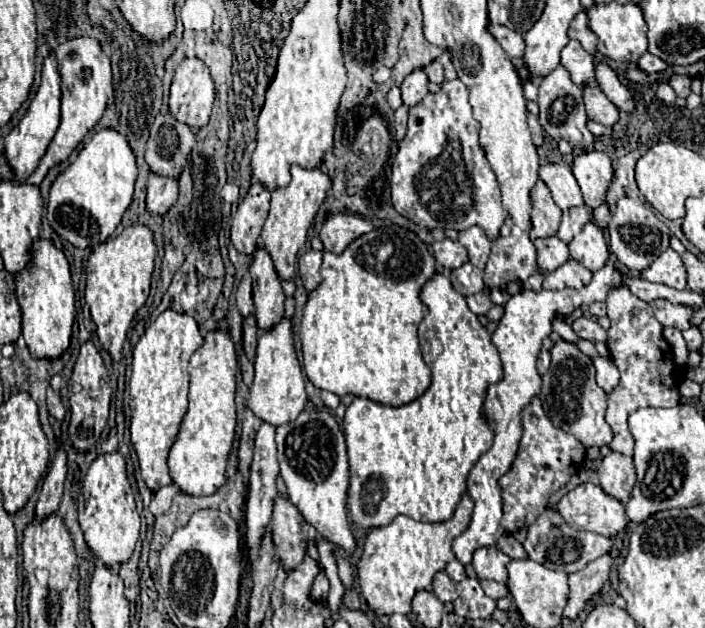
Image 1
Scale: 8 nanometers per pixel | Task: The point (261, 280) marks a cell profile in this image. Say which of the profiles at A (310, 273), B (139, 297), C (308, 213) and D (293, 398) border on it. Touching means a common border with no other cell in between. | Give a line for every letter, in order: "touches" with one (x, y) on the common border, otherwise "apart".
A: apart
B: apart
C: touches (272, 260)
D: touches (273, 324)

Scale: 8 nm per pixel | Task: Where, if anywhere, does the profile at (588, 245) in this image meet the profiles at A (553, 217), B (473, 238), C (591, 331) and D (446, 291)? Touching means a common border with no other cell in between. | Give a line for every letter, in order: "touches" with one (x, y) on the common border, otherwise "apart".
A: apart
B: apart
C: apart
D: apart

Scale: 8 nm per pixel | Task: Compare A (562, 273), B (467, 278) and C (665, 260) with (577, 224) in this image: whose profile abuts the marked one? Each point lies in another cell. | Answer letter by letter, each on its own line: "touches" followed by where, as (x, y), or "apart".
A: apart
B: apart
C: apart

